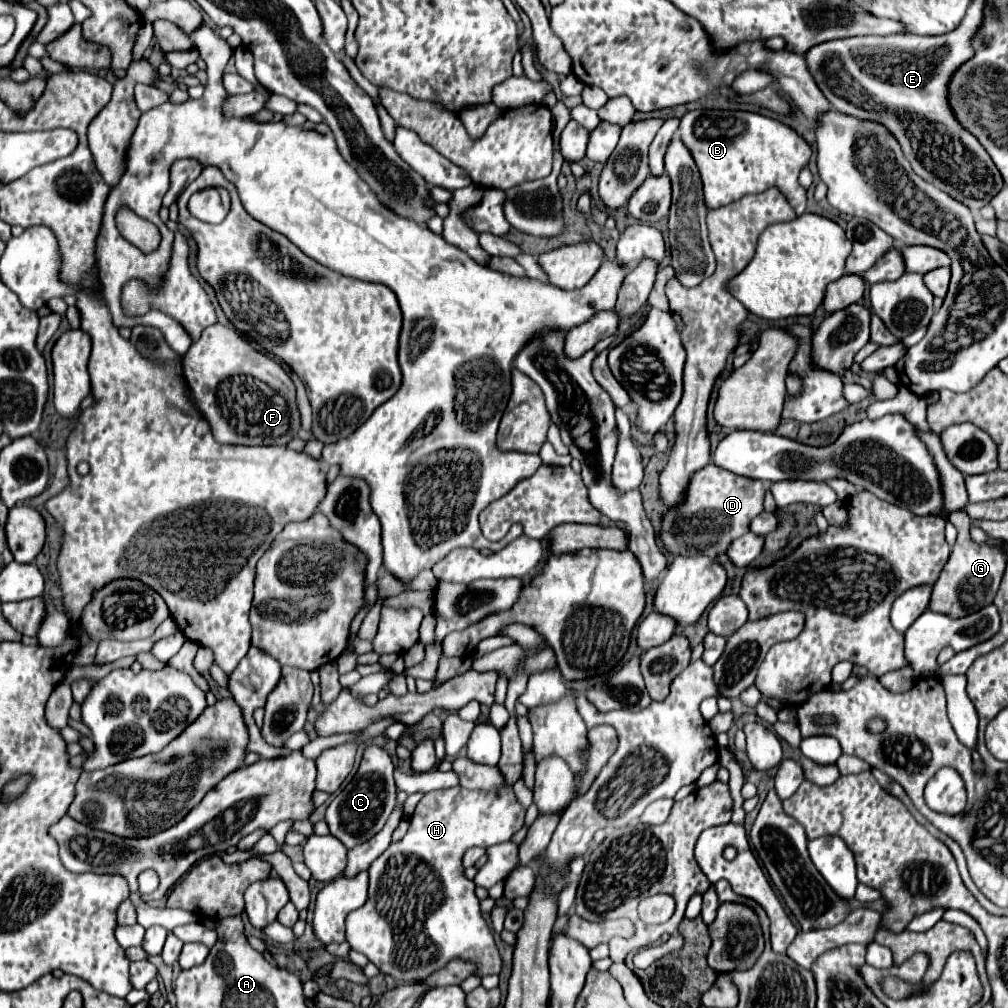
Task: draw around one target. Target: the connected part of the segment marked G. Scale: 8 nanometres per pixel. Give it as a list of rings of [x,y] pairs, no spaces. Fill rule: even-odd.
[[[964,511],[952,513],[950,521],[958,527],[958,539],[956,539],[956,545],[952,547],[946,567],[940,573],[940,579],[934,583],[928,609],[938,613],[948,613],[952,617],[964,617],[994,601],[1006,561],[1004,561],[1004,553],[998,547],[990,547],[988,543],[978,545],[970,539],[968,515]]]

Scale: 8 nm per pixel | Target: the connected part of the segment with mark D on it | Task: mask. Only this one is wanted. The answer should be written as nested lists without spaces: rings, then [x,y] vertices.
[[[708,463],[692,475],[686,505],[666,513],[662,519],[662,541],[674,555],[702,553],[708,557],[718,557],[726,553],[734,539],[750,531],[750,521],[764,511],[764,495],[764,481],[736,477],[726,469]]]

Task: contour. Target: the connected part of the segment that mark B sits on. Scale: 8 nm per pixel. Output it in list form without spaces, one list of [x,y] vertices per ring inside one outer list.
[[[696,109],[682,117],[680,139],[692,153],[702,175],[708,209],[718,209],[748,193],[778,187],[798,215],[806,211],[806,189],[800,187],[798,173],[808,163],[812,149],[782,121],[752,111]]]

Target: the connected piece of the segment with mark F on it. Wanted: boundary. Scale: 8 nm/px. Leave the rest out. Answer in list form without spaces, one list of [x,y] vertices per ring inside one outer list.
[[[220,323],[204,329],[200,341],[196,341],[186,353],[186,377],[200,411],[204,411],[216,441],[236,445],[288,445],[300,431],[300,411],[296,405],[296,387],[272,355],[252,347],[252,343],[232,327]]]

